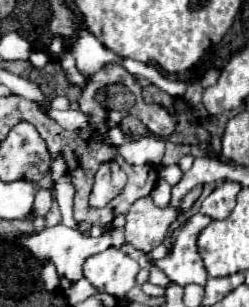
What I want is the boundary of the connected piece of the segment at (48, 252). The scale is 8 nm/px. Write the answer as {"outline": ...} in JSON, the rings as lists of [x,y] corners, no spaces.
{"outline":[[[56,225],[56,227],[44,227],[40,231],[32,231],[32,233],[20,233],[18,235],[18,243],[32,253],[32,257],[40,263],[52,263],[58,269],[58,275],[66,277],[68,281],[78,281],[82,277],[82,263],[86,261],[86,257],[106,251],[108,247],[116,247],[122,249],[122,245],[126,243],[124,239],[124,229],[122,227],[114,227],[110,231],[104,231],[100,237],[86,237],[76,229],[70,229],[66,225]]]}

